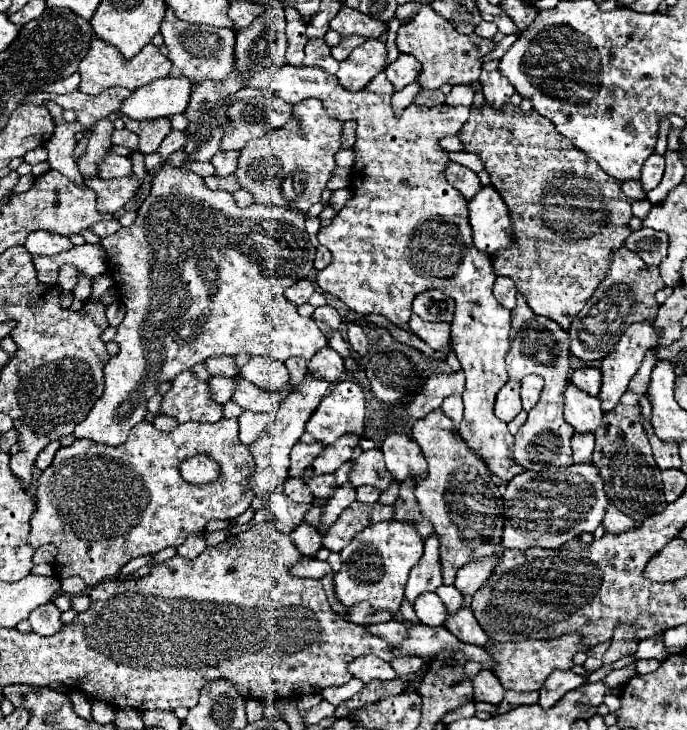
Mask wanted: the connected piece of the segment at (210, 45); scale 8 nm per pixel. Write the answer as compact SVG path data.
M168 8L160 26L160 34L164 36L164 44L170 50L170 76L190 76L190 80L196 84L202 80L222 80L234 72L234 30L206 24L188 24L176 18Z

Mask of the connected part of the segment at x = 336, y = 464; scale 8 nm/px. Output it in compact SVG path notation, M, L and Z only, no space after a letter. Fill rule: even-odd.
M346 432L336 442L324 446L320 456L314 460L312 468L308 468L304 472L304 478L306 476L316 476L316 474L328 474L328 472L338 470L344 462L350 460L352 450L358 446L360 438L362 438L362 434L358 434L358 432Z

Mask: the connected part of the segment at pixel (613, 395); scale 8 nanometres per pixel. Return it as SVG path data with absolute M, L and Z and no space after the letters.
M652 322L634 324L626 328L616 348L606 358L600 360L602 388L600 388L598 398L600 398L604 414L614 410L616 402L626 392L630 378L640 368L640 362L646 350L658 340L658 336L660 332L654 330Z

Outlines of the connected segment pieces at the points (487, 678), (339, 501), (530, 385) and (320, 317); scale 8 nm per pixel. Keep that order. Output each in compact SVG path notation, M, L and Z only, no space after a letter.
M482 670L474 680L474 702L490 702L490 704L500 704L504 698L504 688L498 684L498 678L492 676L490 670Z
M348 482L340 488L336 488L334 496L328 500L324 512L322 512L322 518L320 518L320 526L318 526L318 532L320 536L326 534L326 530L338 520L338 516L342 514L344 508L348 508L352 502L356 500L356 488L350 486Z
M530 374L522 380L522 410L530 412L534 404L540 400L540 392L544 388L544 380L536 374Z
M320 306L320 308L316 308L314 310L314 316L312 316L314 320L318 320L318 322L324 322L324 324L328 324L330 328L338 328L340 324L342 324L342 318L340 318L340 314L332 308L332 306Z

